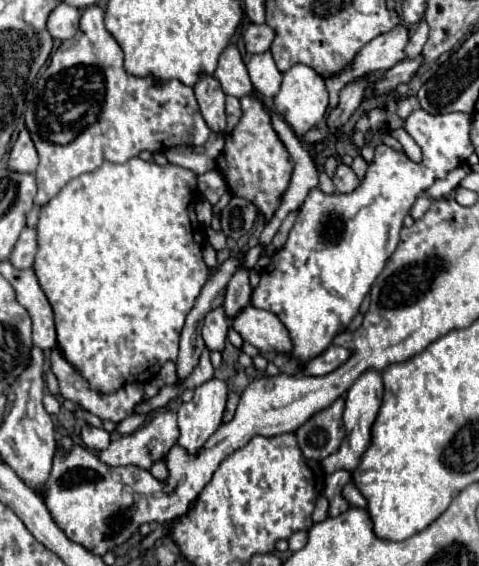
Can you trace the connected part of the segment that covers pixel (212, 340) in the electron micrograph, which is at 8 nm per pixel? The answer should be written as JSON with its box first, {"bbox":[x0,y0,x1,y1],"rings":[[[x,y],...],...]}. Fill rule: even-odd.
{"bbox":[203,306,229,350],"rings":[[[221,306],[213,308],[205,316],[205,324],[203,324],[205,346],[209,350],[223,350],[225,340],[227,340],[227,330],[229,330],[229,320],[227,320],[223,308]]]}

